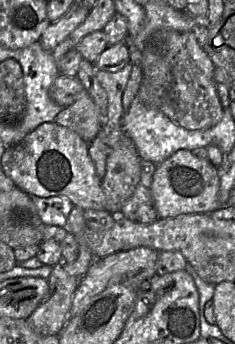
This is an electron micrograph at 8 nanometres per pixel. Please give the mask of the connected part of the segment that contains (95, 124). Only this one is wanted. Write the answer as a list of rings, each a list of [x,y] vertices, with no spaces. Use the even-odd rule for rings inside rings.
[[[83,92],[72,105],[63,107],[54,122],[74,131],[89,144],[106,124],[106,115],[89,94]]]

